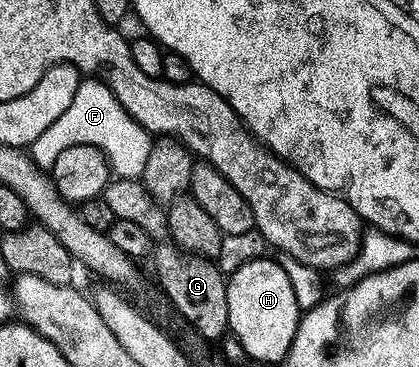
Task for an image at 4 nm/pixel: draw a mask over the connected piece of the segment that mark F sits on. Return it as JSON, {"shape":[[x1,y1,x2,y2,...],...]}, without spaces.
{"shape":[[86,78,79,83,72,106,68,106,68,110,64,110,64,114,60,114,60,118,56,118,56,122,52,122,52,126,48,126,48,130,44,130,44,134,40,134,40,138,29,145,28,155,39,168,50,170,63,150,77,144,96,146,102,151,115,177,138,178,148,162,152,136,126,113,116,94,112,94,112,90,101,79]]}

